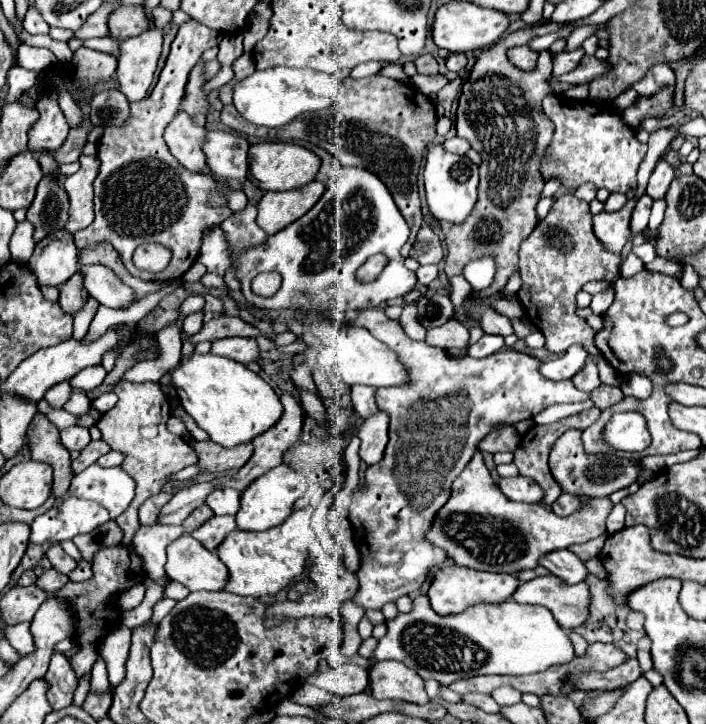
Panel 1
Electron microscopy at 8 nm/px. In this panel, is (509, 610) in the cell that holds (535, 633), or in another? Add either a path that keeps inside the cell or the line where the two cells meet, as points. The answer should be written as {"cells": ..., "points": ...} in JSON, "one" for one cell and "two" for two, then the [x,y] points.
{"cells":"one","points":[[521,625]]}

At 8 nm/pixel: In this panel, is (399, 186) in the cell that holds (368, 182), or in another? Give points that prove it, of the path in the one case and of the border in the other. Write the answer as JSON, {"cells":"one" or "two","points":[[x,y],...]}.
{"cells":"two","points":[[350,166],[372,170],[372,173],[377,173],[378,177],[382,178],[386,187],[390,190],[401,216],[404,216],[408,224],[408,240]]}

